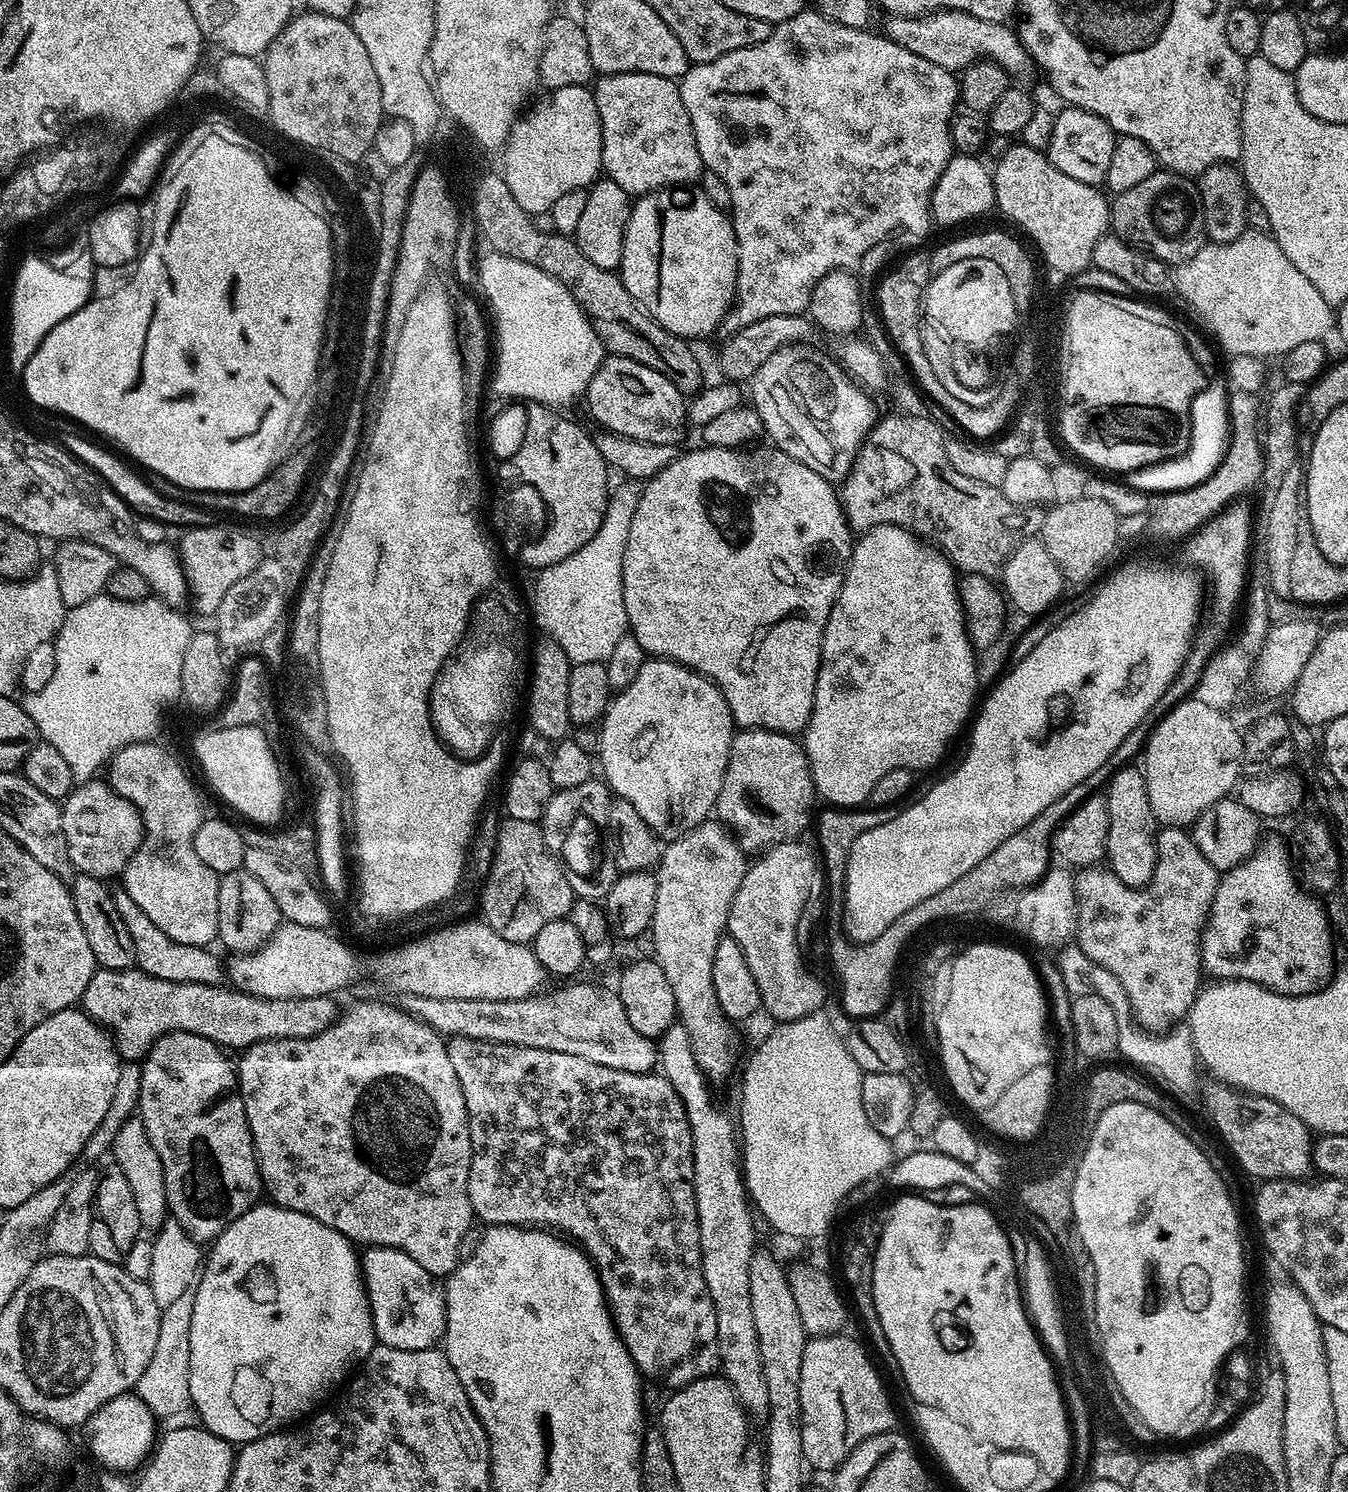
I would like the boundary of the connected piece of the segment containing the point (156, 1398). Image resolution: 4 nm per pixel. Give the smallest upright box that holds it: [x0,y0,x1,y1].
[135,1282,198,1419]

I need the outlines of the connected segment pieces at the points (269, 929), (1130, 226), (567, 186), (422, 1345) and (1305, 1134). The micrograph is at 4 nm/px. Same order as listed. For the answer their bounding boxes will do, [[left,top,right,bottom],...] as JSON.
[[218,867,282,953],[1110,170,1206,266],[502,84,604,214],[360,1247,446,1350],[1203,1082,1314,1181]]

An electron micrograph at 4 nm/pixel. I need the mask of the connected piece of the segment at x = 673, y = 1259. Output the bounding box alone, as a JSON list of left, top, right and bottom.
[447,1036,720,1390]

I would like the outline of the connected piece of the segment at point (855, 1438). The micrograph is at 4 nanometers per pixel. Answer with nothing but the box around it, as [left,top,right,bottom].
[798,1334,897,1473]

